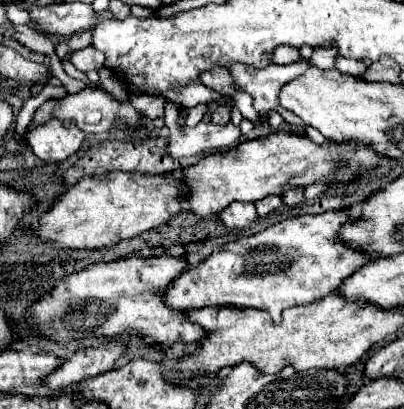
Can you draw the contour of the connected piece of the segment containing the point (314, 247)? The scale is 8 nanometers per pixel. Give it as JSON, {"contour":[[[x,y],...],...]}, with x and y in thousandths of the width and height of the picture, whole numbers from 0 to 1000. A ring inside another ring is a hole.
{"contour":[[[792,521],[792,526],[748,526],[723,531],[708,540],[693,540],[634,575],[594,579],[574,594],[540,599],[520,628],[495,638],[485,653],[460,658],[450,672],[441,672],[416,707],[406,711],[406,741],[416,751],[431,751],[436,760],[470,760],[470,756],[500,756],[515,746],[579,746],[579,751],[653,751],[678,775],[693,775],[693,760],[723,746],[752,746],[772,741],[782,731],[797,731],[837,707],[851,677],[871,672],[881,658],[906,648],[916,638],[911,623],[896,614],[866,609],[842,594],[837,560],[847,545],[871,540],[871,531],[856,531],[851,521]]]}

